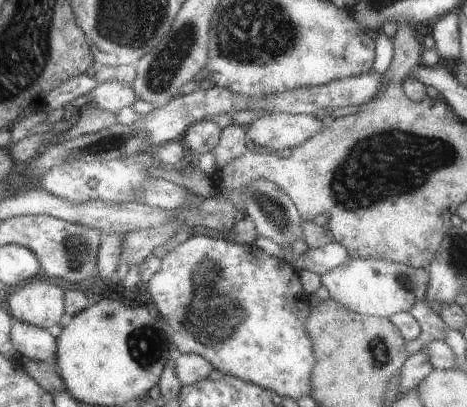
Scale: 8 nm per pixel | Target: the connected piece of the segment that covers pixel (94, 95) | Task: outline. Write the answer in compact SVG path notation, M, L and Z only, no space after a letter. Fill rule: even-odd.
M108 81L98 84L79 97L78 104L81 106L95 105L117 114L124 107L135 105L136 101L132 85L120 81Z

